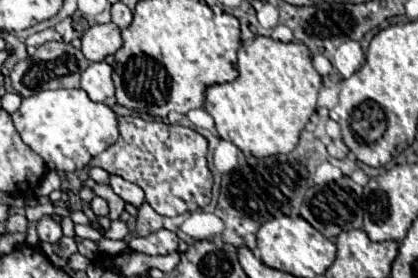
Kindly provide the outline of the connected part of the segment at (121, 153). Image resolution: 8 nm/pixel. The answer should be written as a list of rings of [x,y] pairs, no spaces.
[[[139,116],[119,118],[119,140],[107,148],[103,154],[91,160],[93,166],[101,166],[113,176],[121,176],[127,182],[137,184],[143,188],[147,196],[147,204],[151,204],[163,216],[177,216],[185,212],[193,212],[197,208],[205,208],[211,202],[211,188],[213,188],[213,174],[207,166],[207,140],[185,126],[171,126],[163,122],[147,122]]]

